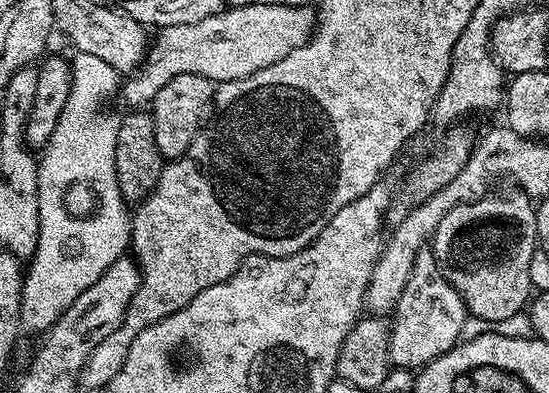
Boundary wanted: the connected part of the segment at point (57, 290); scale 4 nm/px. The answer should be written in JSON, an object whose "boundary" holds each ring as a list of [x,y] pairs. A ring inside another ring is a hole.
{"boundary":[[[75,52],[72,57],[70,70],[72,71],[72,87],[68,95],[67,102],[64,103],[64,111],[60,111],[60,119],[56,123],[56,131],[52,131],[50,142],[44,146],[43,157],[37,158],[38,162],[38,210],[40,211],[40,231],[38,232],[38,246],[34,252],[34,256],[28,265],[28,272],[25,274],[22,283],[22,316],[21,324],[26,325],[30,329],[39,329],[45,331],[54,326],[60,319],[60,315],[64,315],[64,311],[68,307],[72,307],[72,303],[76,303],[76,299],[80,299],[80,295],[84,295],[84,291],[88,291],[88,287],[92,287],[92,283],[96,283],[96,279],[100,279],[100,275],[104,275],[104,271],[108,271],[108,267],[112,267],[112,263],[120,257],[127,256],[128,250],[132,245],[132,213],[128,208],[128,202],[122,198],[120,191],[120,183],[116,179],[116,131],[117,124],[108,118],[98,115],[98,104],[105,97],[115,96],[116,90],[120,85],[120,74],[108,63],[104,63],[104,59],[96,59],[96,55],[88,55],[87,53]]]}

